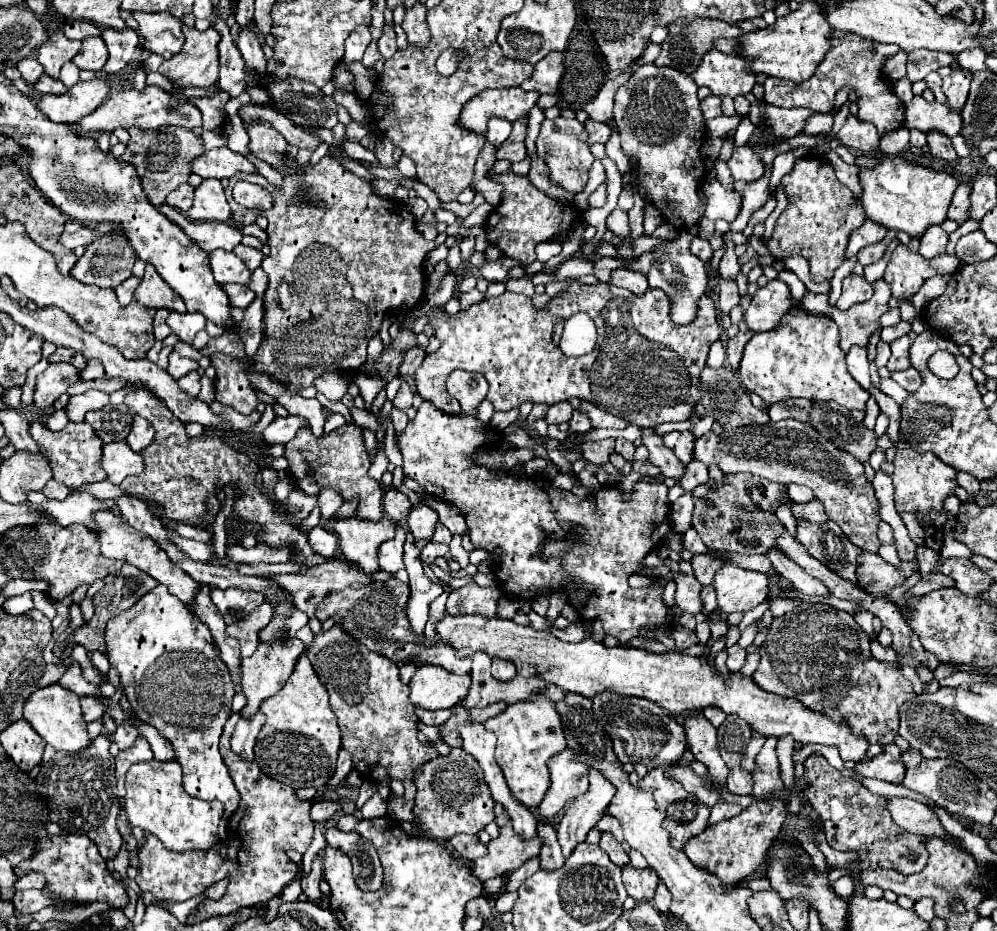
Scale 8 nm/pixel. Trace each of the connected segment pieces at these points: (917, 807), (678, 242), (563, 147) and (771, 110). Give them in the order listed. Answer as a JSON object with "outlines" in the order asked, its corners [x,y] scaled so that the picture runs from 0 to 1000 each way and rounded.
{"outlines":[[[[900,856],[900,858],[892,860],[892,871],[904,890],[914,893],[914,895],[922,895],[928,899],[942,899],[946,903],[956,905],[960,912],[966,914],[966,903],[956,899],[954,895],[950,895],[948,888],[944,886],[942,878],[938,875],[938,871],[932,869],[930,865]]],[[[695,244],[693,248],[683,248],[683,252],[675,259],[667,259],[663,263],[657,263],[655,265],[655,278],[653,278],[653,289],[649,293],[649,302],[651,302],[651,308],[661,308],[665,310],[675,328],[673,328],[673,343],[679,347],[679,349],[689,349],[691,345],[697,343],[697,336],[699,336],[699,323],[703,317],[707,317],[709,313],[709,291],[707,291],[707,282],[697,276],[693,270],[691,270],[691,263],[693,263],[693,257],[699,255],[699,246]]],[[[547,128],[543,134],[543,143],[539,147],[539,166],[549,175],[549,179],[553,182],[553,192],[563,199],[565,203],[573,205],[575,209],[583,207],[587,197],[589,197],[589,184],[596,174],[596,168],[592,162],[592,158],[584,151],[579,151],[579,145],[586,140],[586,134],[579,128]]],[[[777,113],[765,115],[765,134],[777,147],[797,147],[803,145],[809,126],[813,126],[813,117],[783,117]]]]}

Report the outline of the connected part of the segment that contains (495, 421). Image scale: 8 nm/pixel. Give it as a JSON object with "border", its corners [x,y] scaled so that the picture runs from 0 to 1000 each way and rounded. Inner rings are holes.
{"border":[[[517,437],[517,439],[513,439],[513,441],[507,441],[507,444],[498,441],[498,444],[492,448],[490,456],[492,456],[494,461],[498,461],[498,463],[505,463],[505,461],[511,459],[513,454],[517,454],[519,450],[521,450],[521,437]]]}

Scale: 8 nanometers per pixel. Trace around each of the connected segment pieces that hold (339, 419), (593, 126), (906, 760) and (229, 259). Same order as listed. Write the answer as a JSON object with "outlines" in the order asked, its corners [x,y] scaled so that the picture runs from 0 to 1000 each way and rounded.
{"outlines":[[[[332,443],[326,451],[325,465],[331,465],[332,463],[344,458],[347,454],[346,449],[336,443]]],[[[591,128],[587,132],[587,139],[591,141],[591,156],[595,156],[595,154],[605,154],[607,156],[613,147],[613,139],[607,132],[601,132],[601,130],[595,130],[595,128]]],[[[913,803],[905,809],[905,817],[910,826],[917,825],[925,817],[924,809],[919,805]]],[[[218,267],[216,272],[210,274],[210,278],[212,278],[214,298],[220,306],[226,306],[226,304],[250,306],[252,291],[236,272],[228,272],[224,267]]]]}

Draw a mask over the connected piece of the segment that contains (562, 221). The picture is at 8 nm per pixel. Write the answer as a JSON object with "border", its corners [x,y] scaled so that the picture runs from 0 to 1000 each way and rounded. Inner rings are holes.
{"border":[[[490,182],[488,188],[494,190],[494,194],[505,199],[503,218],[494,224],[494,229],[484,240],[488,259],[490,259],[490,263],[501,265],[501,270],[507,272],[509,276],[521,278],[525,287],[529,287],[531,282],[535,282],[539,278],[537,263],[559,257],[559,255],[567,255],[585,235],[575,218],[563,218],[555,212],[549,212],[545,205],[541,205],[533,199],[529,188],[519,188],[515,184],[496,188],[494,182]]]}

